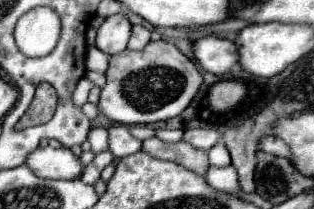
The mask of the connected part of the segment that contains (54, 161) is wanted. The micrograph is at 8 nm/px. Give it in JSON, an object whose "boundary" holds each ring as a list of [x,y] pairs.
{"boundary":[[[38,147],[30,157],[26,159],[26,165],[32,167],[32,171],[44,179],[64,179],[72,181],[82,175],[82,163],[80,159],[66,147],[52,149],[48,147]]]}

